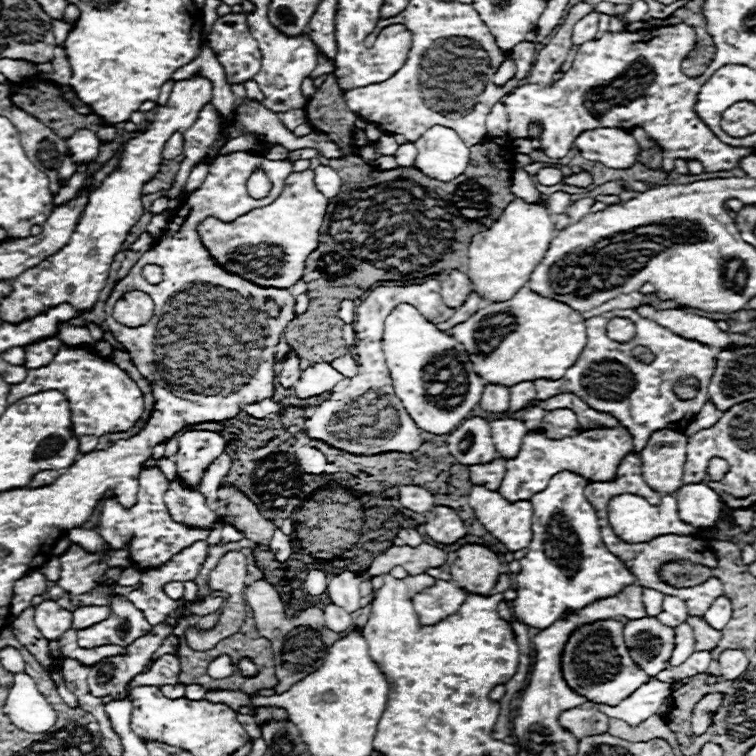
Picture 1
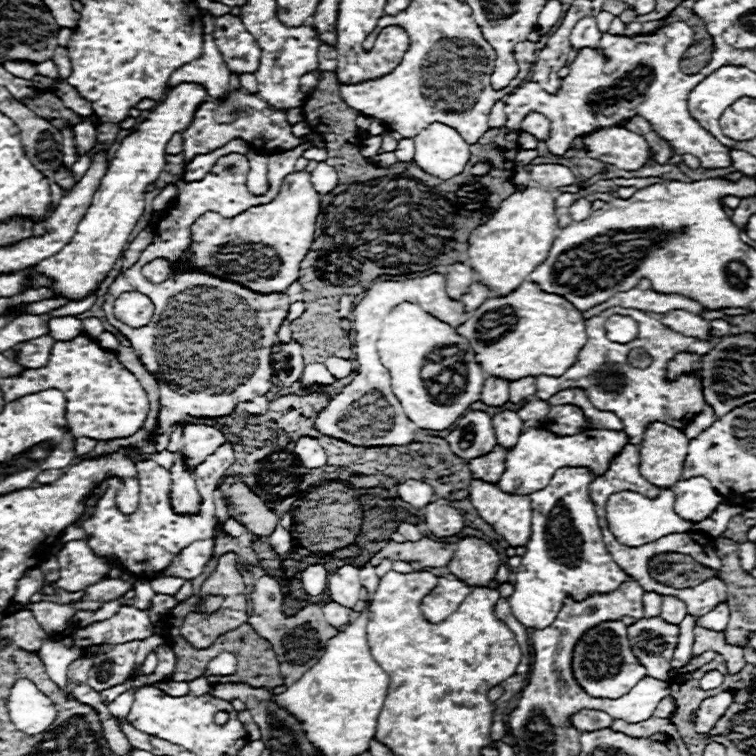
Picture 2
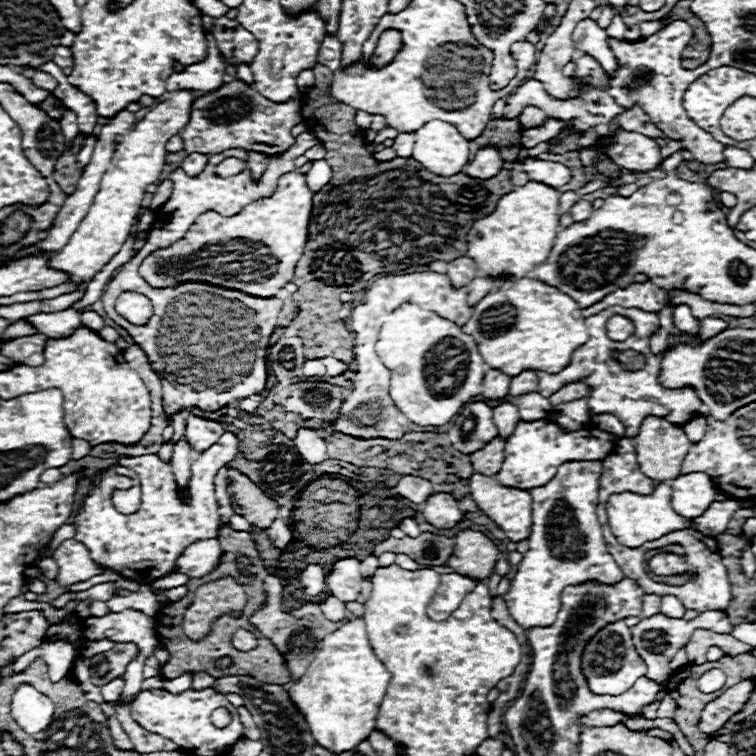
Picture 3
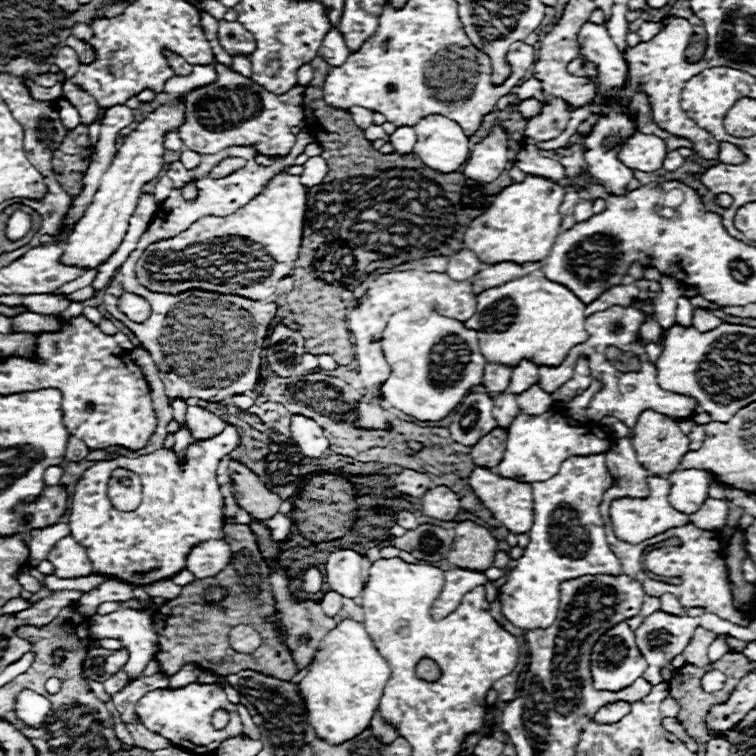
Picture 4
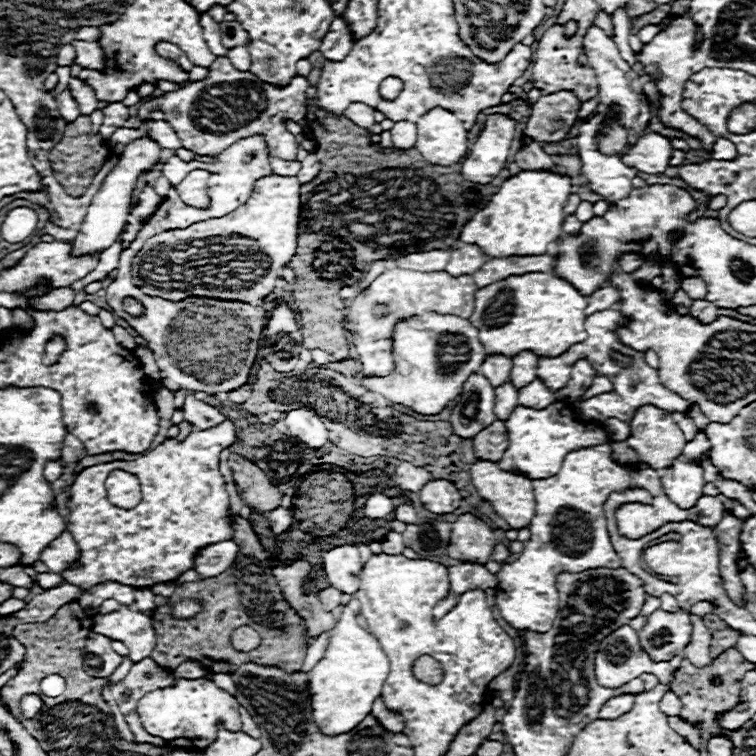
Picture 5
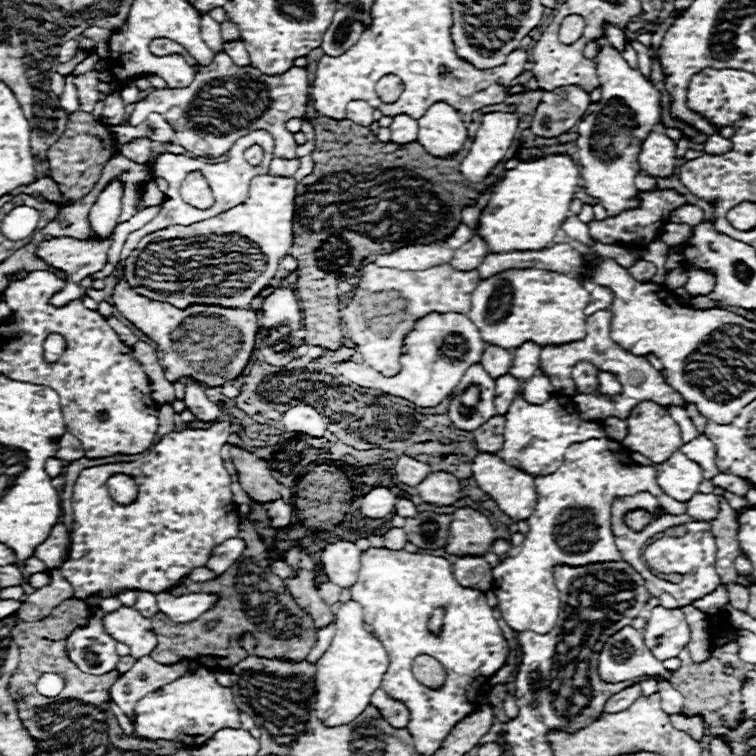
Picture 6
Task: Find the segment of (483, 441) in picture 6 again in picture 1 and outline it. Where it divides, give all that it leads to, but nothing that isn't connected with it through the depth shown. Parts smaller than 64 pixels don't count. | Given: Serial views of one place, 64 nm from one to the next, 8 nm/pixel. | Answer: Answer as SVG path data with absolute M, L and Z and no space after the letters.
M496 458L494 462L490 462L486 466L470 468L472 484L486 486L488 490L498 490L504 474L506 474L506 460L502 460L502 458Z

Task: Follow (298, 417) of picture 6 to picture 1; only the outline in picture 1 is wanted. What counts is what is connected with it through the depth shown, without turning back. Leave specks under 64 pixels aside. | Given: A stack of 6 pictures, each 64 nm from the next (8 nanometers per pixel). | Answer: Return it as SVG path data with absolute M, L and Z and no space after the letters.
M302 446L296 450L296 458L298 458L300 470L306 474L324 474L326 470L326 458L316 448Z

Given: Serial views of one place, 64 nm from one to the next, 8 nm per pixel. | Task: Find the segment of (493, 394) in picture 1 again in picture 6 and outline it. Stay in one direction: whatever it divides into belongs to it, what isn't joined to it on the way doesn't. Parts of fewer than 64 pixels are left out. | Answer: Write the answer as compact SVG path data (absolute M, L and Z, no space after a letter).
M488 346L486 352L482 354L482 360L480 360L482 368L496 380L504 374L508 374L510 366L512 366L512 352L506 352L502 348L494 348L494 346Z

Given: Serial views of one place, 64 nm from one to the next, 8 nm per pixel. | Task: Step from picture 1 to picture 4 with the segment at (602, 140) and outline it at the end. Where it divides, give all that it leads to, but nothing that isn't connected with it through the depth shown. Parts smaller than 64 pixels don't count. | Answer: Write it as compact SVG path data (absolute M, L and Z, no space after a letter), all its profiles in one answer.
M634 132L630 138L624 138L616 150L618 150L618 160L624 166L640 172L660 170L666 158L664 140L642 132Z

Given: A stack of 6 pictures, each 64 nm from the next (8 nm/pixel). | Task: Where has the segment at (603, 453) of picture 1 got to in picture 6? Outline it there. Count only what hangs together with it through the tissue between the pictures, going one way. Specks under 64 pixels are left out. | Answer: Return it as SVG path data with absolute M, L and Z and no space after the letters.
M518 394L506 414L504 448L502 448L500 456L506 464L510 464L514 468L522 468L526 474L546 476L546 474L556 472L562 466L564 454L570 444L586 442L590 438L604 438L604 436L606 436L606 432L600 424L588 422L588 420L578 420L572 400L562 394L550 398L542 406L528 404L522 400L522 394Z

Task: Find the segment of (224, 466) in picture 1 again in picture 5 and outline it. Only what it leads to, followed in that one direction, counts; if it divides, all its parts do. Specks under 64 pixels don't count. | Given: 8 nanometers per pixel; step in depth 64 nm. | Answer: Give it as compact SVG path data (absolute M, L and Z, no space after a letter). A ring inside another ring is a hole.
M224 420L218 428L192 432L182 444L166 440L138 460L114 460L84 468L70 498L68 532L82 550L82 566L70 568L62 578L82 590L100 582L120 582L132 588L150 588L176 580L194 566L194 554L206 544L232 538L228 494L218 470L220 452L236 440L236 426ZM112 470L126 470L140 478L142 502L132 510L122 510L108 502L104 482Z

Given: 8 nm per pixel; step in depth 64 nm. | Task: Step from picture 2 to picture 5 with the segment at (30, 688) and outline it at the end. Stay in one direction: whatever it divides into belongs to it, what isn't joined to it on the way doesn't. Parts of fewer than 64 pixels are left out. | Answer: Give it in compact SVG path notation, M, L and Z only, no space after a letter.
M28 694L28 696L24 696L20 700L20 708L22 708L22 714L26 718L38 716L42 712L42 706L44 706L44 702L42 702L42 698L38 694Z

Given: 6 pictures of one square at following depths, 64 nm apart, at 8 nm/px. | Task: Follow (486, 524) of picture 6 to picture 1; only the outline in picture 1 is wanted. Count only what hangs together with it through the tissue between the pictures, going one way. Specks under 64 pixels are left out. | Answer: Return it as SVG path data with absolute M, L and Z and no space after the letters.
M466 544L456 552L456 556L458 558L452 564L450 574L452 580L468 594L490 594L498 576L508 572L506 564L502 564L498 556L484 546Z

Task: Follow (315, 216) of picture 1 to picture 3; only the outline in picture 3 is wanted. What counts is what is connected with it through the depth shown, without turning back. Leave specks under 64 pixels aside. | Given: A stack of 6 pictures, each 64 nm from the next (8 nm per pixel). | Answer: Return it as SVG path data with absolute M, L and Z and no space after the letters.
M296 170L288 172L286 176L282 176L278 180L278 190L274 192L274 196L270 196L266 200L258 200L254 204L248 204L240 214L220 216L218 212L204 212L202 216L198 216L198 220L190 226L190 230L186 232L182 242L166 248L166 250L158 250L158 252L154 252L152 256L148 256L142 262L140 276L154 288L166 288L166 286L174 286L174 284L186 282L186 280L202 280L202 282L216 284L218 276L212 274L212 272L202 272L202 268L188 268L186 272L182 272L180 268L164 270L162 266L164 264L176 264L178 260L180 262L182 260L192 262L194 256L200 250L204 250L206 246L224 244L224 242L228 242L232 238L242 238L242 240L262 242L264 246L270 246L272 256L278 260L278 274L274 274L268 280L270 285L265 285L265 293L257 293L257 296L261 298L272 297L286 282L292 282L296 262L304 254L304 248L306 248L306 242L308 242L308 224L310 224L312 206L314 206L312 198L314 198L314 192L306 184L306 174L300 174Z

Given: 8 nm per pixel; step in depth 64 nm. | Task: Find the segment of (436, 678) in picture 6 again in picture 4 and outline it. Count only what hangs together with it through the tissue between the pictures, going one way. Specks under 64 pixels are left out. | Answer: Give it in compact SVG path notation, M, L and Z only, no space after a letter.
M422 660L418 666L418 676L426 678L426 680L436 680L440 676L440 670L432 660Z

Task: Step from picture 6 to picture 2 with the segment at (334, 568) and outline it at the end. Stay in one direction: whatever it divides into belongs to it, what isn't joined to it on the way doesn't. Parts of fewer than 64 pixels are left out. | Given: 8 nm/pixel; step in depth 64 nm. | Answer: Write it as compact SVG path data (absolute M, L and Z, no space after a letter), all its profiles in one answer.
M344 564L332 576L328 576L328 594L344 608L354 608L354 604L360 600L360 588L362 584L358 580L358 568L350 564Z

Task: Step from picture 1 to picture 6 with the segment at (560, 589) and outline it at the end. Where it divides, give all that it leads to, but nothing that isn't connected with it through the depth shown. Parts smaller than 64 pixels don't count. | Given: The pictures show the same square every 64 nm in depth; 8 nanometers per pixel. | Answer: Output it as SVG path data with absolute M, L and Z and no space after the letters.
M610 438L572 444L558 472L536 476L538 504L534 514L528 518L530 534L526 534L522 550L516 556L500 560L492 570L492 590L498 598L498 610L512 630L546 634L554 628L560 608L560 594L554 584L554 566L584 566L620 560L610 530L610 504L614 496L632 496L634 492L650 492L654 496L664 494L656 476L658 472L654 466L638 466L630 458L630 452Z

